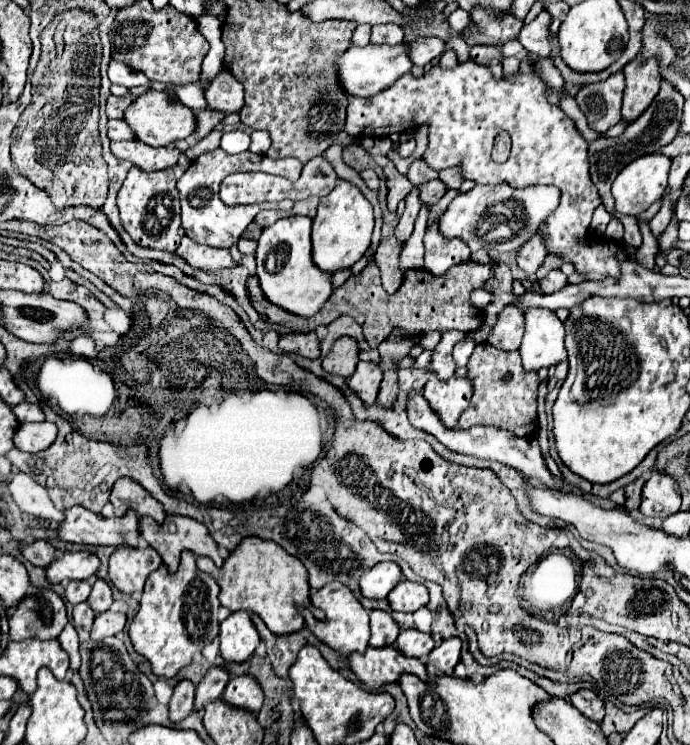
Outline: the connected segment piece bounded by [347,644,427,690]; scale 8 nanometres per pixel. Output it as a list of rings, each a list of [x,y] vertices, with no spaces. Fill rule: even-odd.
[[[393,644],[381,648],[369,646],[365,652],[349,654],[347,660],[359,682],[363,682],[371,690],[377,690],[387,682],[397,682],[399,674],[403,672],[411,672],[421,680],[427,680],[425,664],[419,658],[405,656]]]

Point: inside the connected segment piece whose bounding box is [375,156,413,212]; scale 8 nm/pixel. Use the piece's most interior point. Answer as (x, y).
(399, 186)

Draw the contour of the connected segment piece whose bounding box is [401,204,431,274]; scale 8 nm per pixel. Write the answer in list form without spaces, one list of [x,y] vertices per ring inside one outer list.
[[[423,204],[421,212],[414,223],[413,234],[409,236],[403,252],[401,252],[401,272],[405,274],[407,270],[424,269],[424,243],[423,238],[426,232],[427,219],[431,212],[431,206]]]

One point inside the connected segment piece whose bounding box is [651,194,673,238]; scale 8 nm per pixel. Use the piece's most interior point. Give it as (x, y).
(659, 222)

